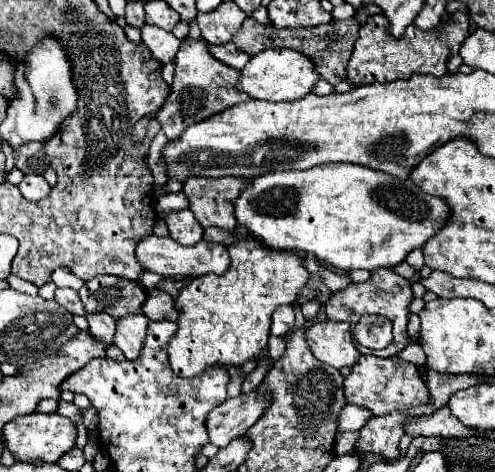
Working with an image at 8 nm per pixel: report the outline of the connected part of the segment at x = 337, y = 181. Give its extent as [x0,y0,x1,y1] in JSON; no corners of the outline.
[236,164,450,272]

